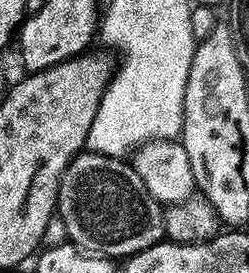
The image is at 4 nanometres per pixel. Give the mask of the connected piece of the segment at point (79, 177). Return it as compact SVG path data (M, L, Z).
M90 150L74 156L63 172L57 219L62 222L70 243L97 256L135 256L164 239L163 208L158 201L152 200L132 165Z

